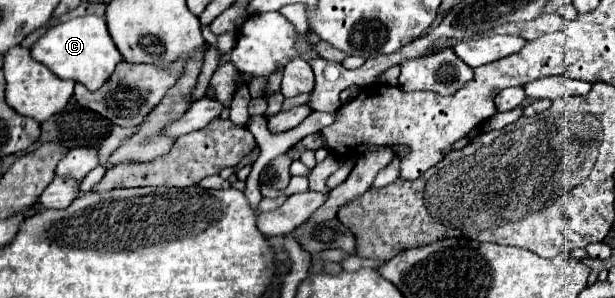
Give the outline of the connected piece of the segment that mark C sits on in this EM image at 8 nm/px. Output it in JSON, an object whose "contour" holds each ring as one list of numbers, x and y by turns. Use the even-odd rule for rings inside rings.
{"contour":[[82,16,68,22,58,22,34,42,30,52,34,60,48,66,58,78,82,82,88,90,98,90,114,72,118,60,122,60,118,48,110,40,106,20,100,16]]}

